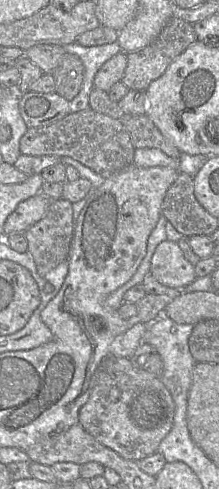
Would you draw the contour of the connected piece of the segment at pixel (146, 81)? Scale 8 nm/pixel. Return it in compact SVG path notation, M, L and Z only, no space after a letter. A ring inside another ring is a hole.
M172 17L149 45L127 54L127 65L121 81L129 90L146 90L153 81L165 73L169 65L179 55L196 41L197 36L193 24Z

